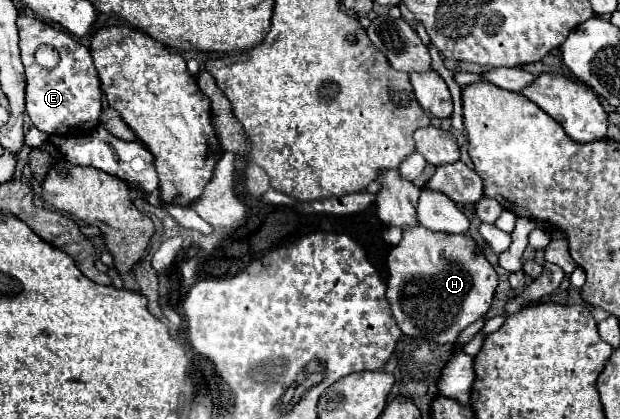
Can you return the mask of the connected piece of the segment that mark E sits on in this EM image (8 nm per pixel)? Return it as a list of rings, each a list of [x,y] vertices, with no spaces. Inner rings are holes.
[[[19,16],[17,28],[19,28],[21,60],[27,76],[25,110],[31,122],[45,134],[61,134],[61,136],[85,130],[85,126],[95,128],[99,124],[101,114],[101,82],[89,50],[83,44],[75,42],[69,34],[41,22],[35,16]],[[41,44],[49,44],[55,50],[59,50],[61,60],[53,70],[45,70],[35,62],[33,54]]]

